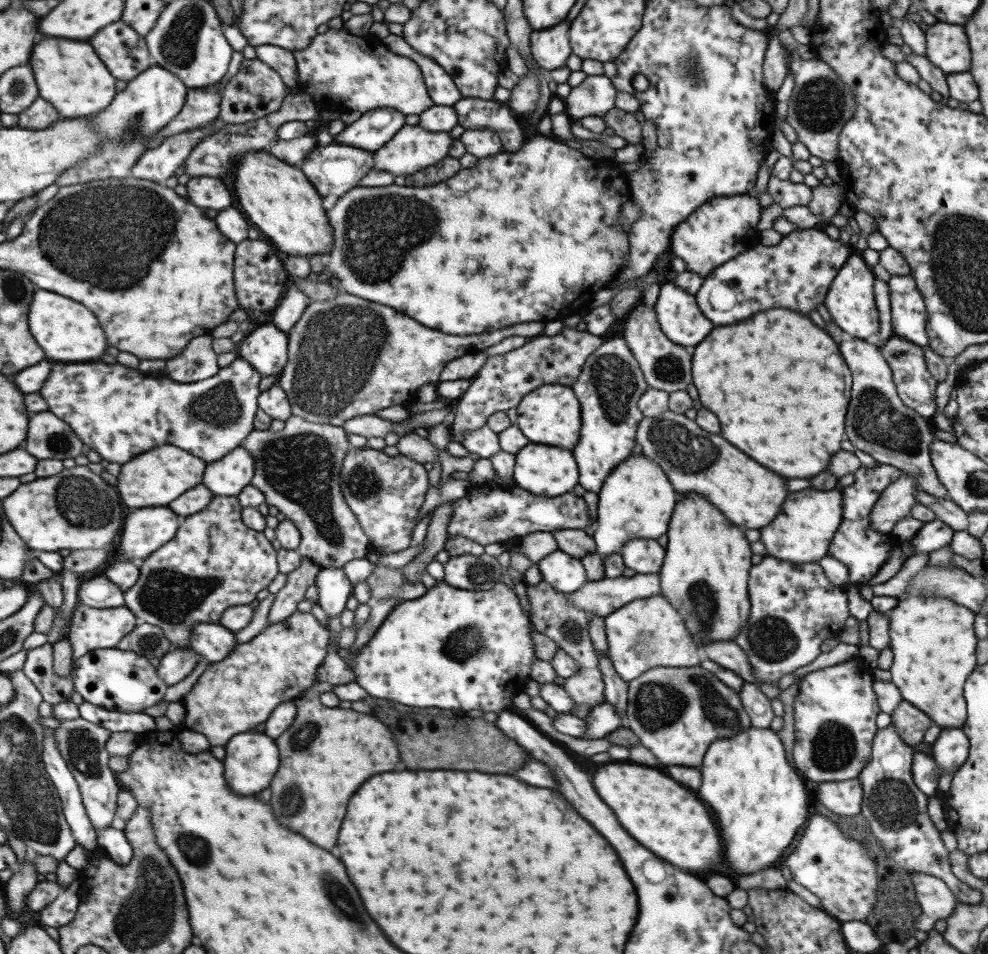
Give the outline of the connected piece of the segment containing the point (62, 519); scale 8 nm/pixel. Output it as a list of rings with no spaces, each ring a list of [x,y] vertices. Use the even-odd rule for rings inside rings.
[[[63,465],[62,469],[53,476],[36,478],[33,482],[19,486],[13,494],[5,497],[2,509],[9,524],[31,551],[58,552],[61,548],[70,551],[89,548],[91,550],[99,550],[99,548],[105,550],[107,544],[113,542],[115,534],[121,528],[121,508],[124,508],[113,488],[113,486],[105,484],[99,475],[89,471],[86,466]]]

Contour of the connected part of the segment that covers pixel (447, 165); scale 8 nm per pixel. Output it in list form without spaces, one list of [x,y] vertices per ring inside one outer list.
[[[450,156],[438,160],[429,168],[422,168],[418,172],[408,176],[393,178],[395,186],[427,187],[448,180],[460,170],[460,162]]]

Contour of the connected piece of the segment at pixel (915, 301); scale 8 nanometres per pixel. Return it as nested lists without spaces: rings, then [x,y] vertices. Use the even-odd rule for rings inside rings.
[[[890,275],[886,283],[890,294],[892,334],[924,348],[928,344],[925,323],[929,320],[929,316],[926,314],[923,297],[918,291],[915,281],[912,279],[911,275]]]

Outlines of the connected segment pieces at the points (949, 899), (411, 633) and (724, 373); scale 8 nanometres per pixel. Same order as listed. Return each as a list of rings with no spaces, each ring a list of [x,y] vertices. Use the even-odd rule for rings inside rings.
[[[912,874],[910,879],[920,909],[914,928],[927,932],[936,920],[951,914],[957,900],[941,879],[927,874]]]
[[[443,580],[437,581],[423,593],[423,596],[395,605],[387,618],[375,629],[367,644],[364,644],[363,648],[359,648],[359,653],[355,654],[355,657],[347,656],[352,662],[351,670],[356,676],[354,681],[368,695],[393,700],[393,702],[405,704],[405,706],[417,706],[417,708],[433,706],[433,708],[451,708],[451,710],[483,710],[483,712],[503,711],[503,708],[512,702],[512,696],[522,692],[525,682],[530,679],[530,664],[536,659],[533,652],[532,624],[523,612],[515,593],[504,583],[497,582],[490,590],[471,591],[470,589],[453,588]]]
[[[771,308],[767,312],[757,312],[755,316],[751,316],[751,320],[743,320],[739,324],[731,324],[731,326],[723,326],[723,328],[713,328],[713,332],[703,342],[699,342],[691,348],[690,351],[692,384],[697,389],[698,398],[701,400],[703,408],[707,408],[709,412],[713,412],[719,418],[721,436],[729,444],[739,448],[743,454],[747,454],[749,458],[753,458],[761,466],[765,466],[771,472],[785,476],[785,478],[809,478],[809,476],[819,474],[821,470],[825,470],[829,458],[839,450],[839,444],[843,440],[843,418],[845,418],[845,408],[849,404],[851,374],[849,374],[843,358],[837,352],[837,344],[821,328],[817,328],[803,314],[783,310],[783,308]]]

